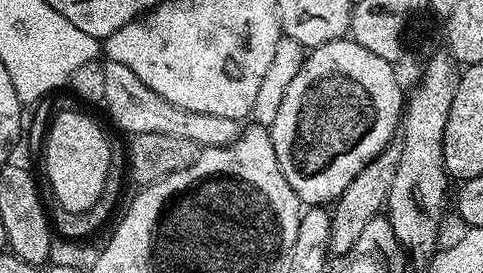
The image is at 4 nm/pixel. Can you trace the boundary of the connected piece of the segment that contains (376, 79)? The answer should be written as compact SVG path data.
M352 38L336 39L312 48L299 73L287 85L275 121L268 124L275 157L291 189L305 205L332 204L385 147L394 142L403 114L403 91L394 64L375 57Z

